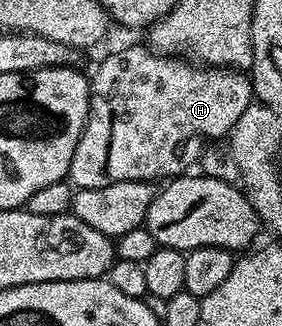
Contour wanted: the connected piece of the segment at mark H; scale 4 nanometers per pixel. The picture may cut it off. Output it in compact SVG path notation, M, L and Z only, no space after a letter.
M147 45L123 47L105 56L89 78L89 117L73 153L69 176L70 182L79 189L104 187L117 181L160 181L178 177L200 162L205 144L195 138L200 135L203 139L222 140L253 102L250 78L242 70L196 65L183 57L161 55Z

